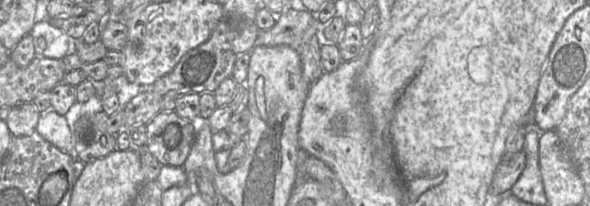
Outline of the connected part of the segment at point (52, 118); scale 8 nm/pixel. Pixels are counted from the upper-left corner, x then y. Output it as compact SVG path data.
M54 110L41 113L36 132L47 142L75 158L74 137L64 116Z

